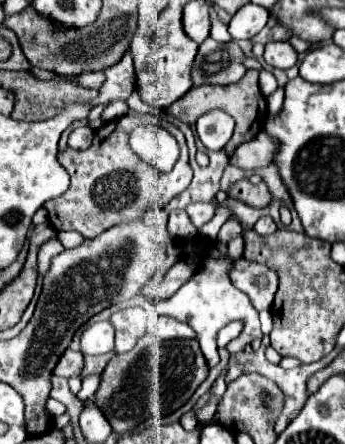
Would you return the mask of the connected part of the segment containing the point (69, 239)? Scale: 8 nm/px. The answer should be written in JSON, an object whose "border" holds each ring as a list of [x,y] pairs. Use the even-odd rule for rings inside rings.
{"border":[[[61,231],[57,235],[57,239],[63,243],[65,249],[71,249],[71,247],[77,247],[83,241],[83,235],[77,233],[77,231]]]}

